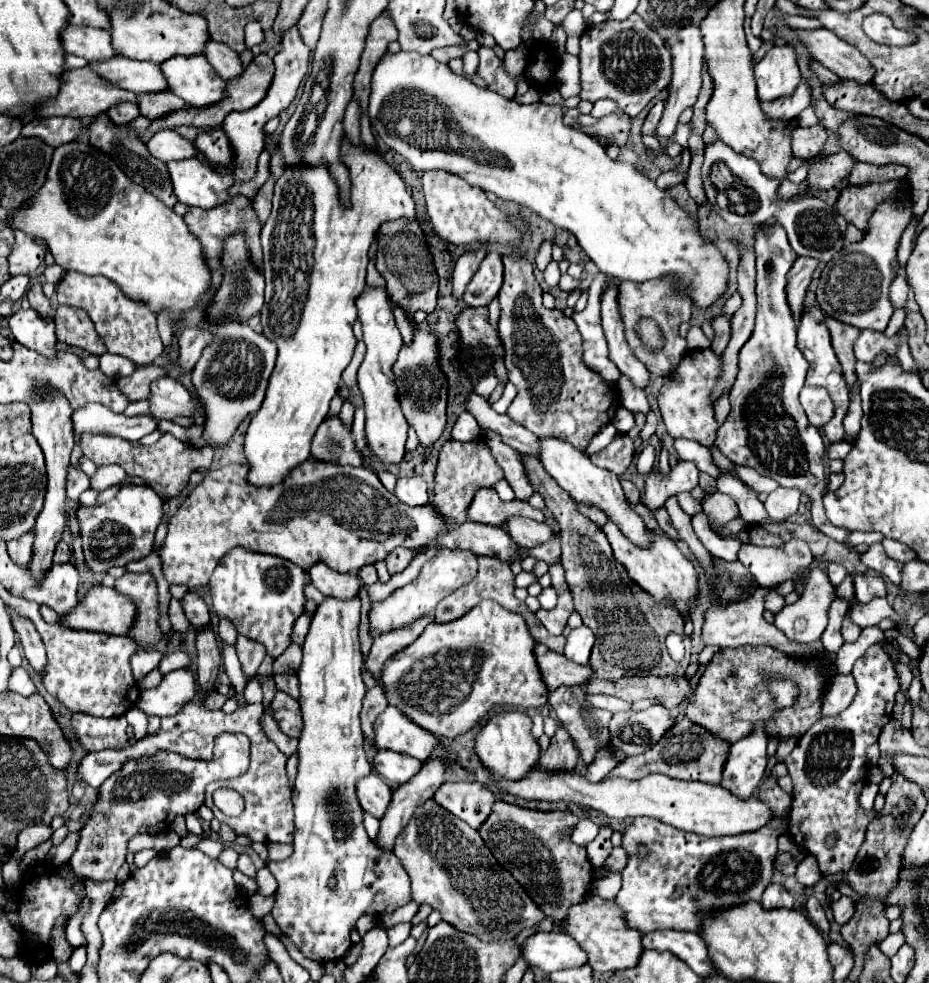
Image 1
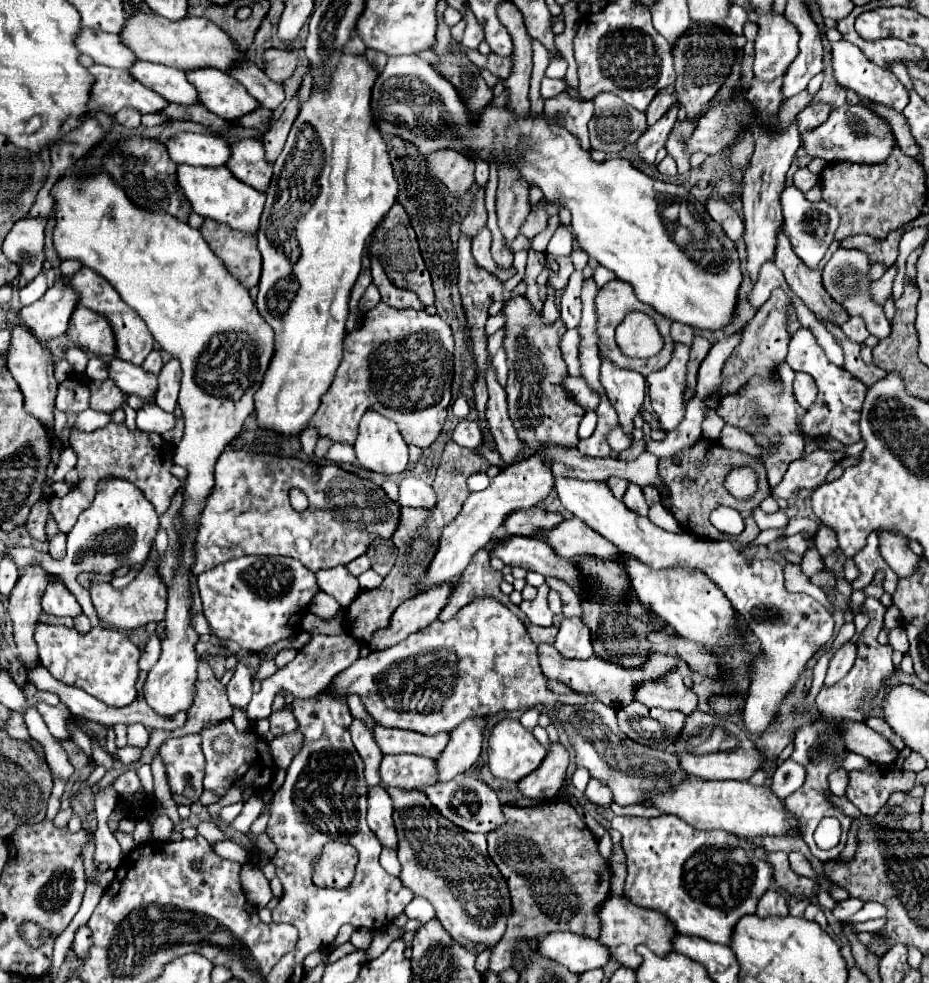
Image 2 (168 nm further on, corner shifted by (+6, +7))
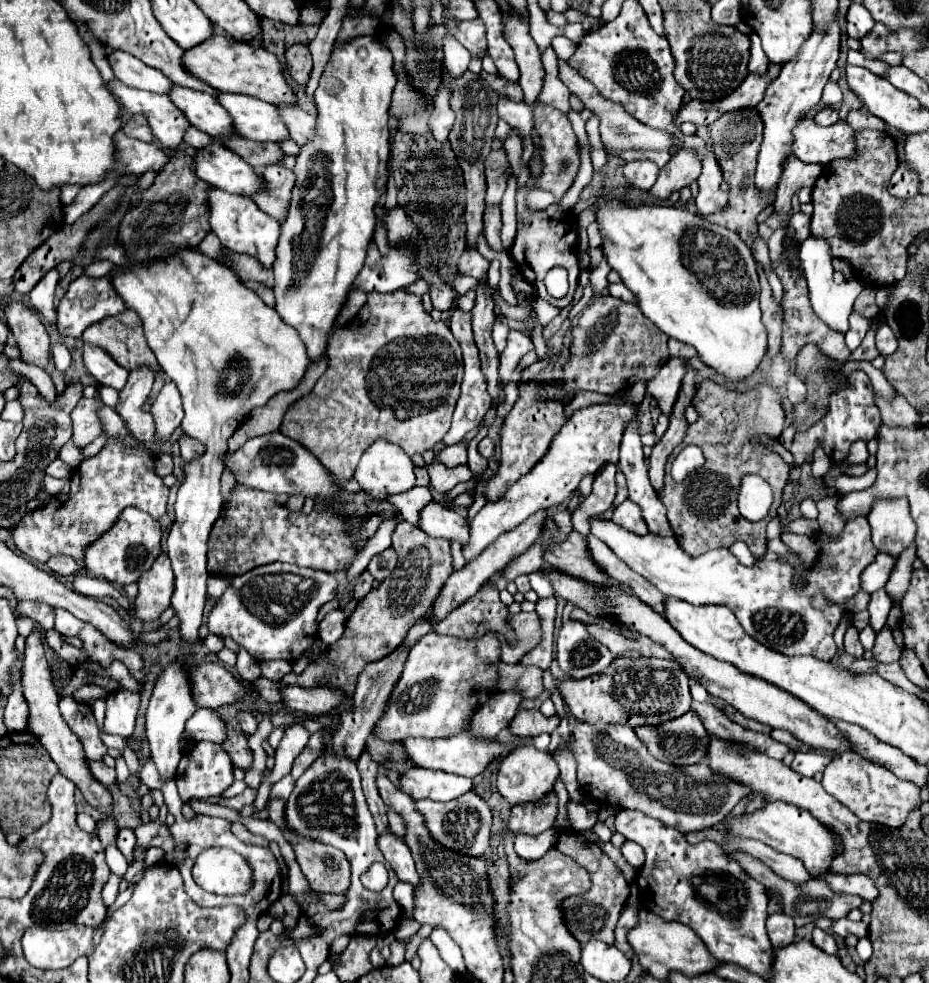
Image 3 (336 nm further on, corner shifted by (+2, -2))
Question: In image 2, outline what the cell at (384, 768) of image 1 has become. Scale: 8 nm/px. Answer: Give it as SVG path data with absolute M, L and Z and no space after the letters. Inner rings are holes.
M384 754L380 762L380 778L386 786L424 790L436 782L434 776L436 768L432 758L414 754Z

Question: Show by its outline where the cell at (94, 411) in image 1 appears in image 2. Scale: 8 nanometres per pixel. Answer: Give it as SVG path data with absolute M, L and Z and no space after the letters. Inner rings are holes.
M144 402L142 408L136 410L136 428L142 432L166 432L174 426L174 414L164 412L156 406L156 402Z

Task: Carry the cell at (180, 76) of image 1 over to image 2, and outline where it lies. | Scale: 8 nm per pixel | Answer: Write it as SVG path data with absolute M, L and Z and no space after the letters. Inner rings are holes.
M194 68L186 70L184 74L196 88L198 102L202 102L210 112L222 116L224 120L234 120L260 108L260 104L246 92L240 82L218 68Z

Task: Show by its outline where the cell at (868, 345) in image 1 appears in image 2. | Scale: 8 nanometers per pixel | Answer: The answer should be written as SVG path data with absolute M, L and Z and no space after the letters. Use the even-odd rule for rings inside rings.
M850 318L846 324L842 324L842 332L844 332L852 342L858 342L858 344L864 344L864 340L870 336L870 332L866 330L862 318Z

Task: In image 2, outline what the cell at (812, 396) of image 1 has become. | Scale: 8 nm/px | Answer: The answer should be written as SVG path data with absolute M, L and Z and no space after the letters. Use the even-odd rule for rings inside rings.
M796 374L796 380L794 380L794 396L796 396L796 402L808 410L814 402L816 402L816 396L818 396L818 388L814 384L814 378L810 378L808 374Z

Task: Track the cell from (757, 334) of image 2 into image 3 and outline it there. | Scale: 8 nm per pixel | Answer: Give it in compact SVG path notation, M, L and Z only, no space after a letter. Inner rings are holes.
M704 379L700 391L694 395L692 405L700 417L696 423L688 425L686 437L678 449L696 445L702 449L706 463L682 483L676 483L670 477L670 465L674 459L672 453L666 463L664 487L658 493L660 501L668 509L668 521L672 525L674 537L678 545L692 557L698 557L710 549L730 547L734 541L744 541L752 555L762 559L766 553L766 525L776 517L776 511L782 503L782 489L790 475L790 465L786 465L786 461L766 443L778 441L780 433L784 431L786 417L780 397L770 385L762 385L750 393L738 395ZM748 473L760 475L764 481L768 481L774 493L770 513L758 523L752 523L738 513L738 489L742 477Z

